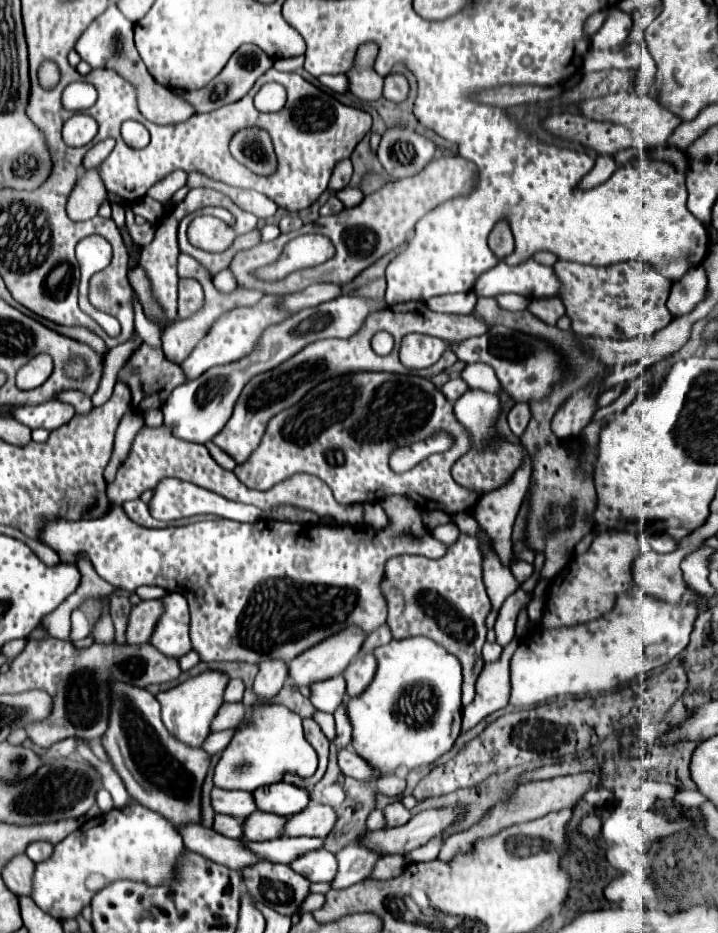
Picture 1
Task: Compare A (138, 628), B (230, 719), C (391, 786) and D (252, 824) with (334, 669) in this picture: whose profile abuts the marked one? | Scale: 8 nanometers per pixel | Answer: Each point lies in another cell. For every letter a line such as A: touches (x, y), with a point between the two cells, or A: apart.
A: apart
B: apart
C: apart
D: apart

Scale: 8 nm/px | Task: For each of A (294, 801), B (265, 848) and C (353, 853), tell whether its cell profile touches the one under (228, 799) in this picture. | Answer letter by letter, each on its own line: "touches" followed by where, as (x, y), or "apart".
A: touches (254, 802)
B: apart
C: apart

